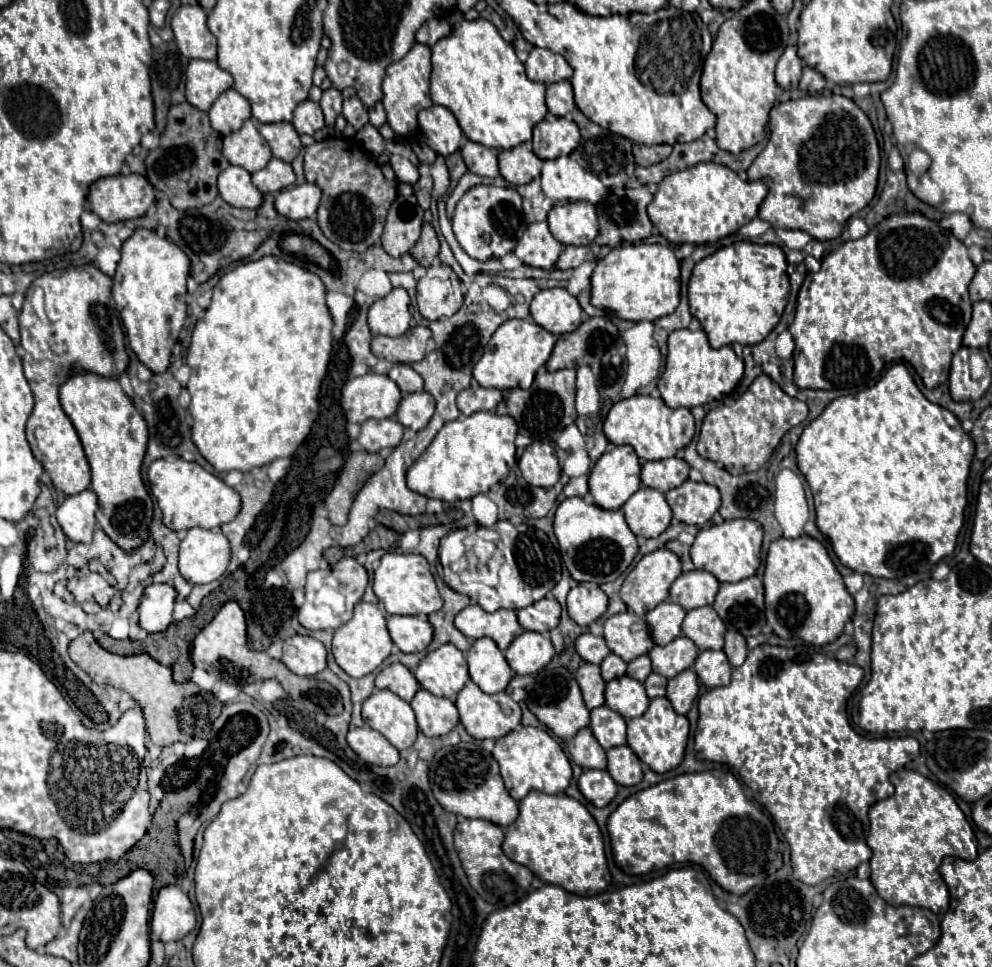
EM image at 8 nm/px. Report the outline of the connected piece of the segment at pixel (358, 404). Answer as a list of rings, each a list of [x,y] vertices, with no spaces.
[[[375,372],[347,379],[341,394],[341,406],[347,422],[353,424],[363,424],[369,418],[395,416],[401,400],[397,384],[389,376]]]

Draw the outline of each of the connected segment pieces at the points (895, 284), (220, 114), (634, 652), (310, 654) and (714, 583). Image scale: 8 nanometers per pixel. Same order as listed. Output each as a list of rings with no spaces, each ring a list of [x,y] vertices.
[[[919,212],[905,214],[905,216],[889,214],[865,238],[849,240],[849,242],[841,244],[835,252],[831,252],[827,258],[823,258],[819,272],[806,274],[797,297],[795,320],[789,326],[789,332],[795,340],[795,352],[793,352],[794,383],[799,388],[813,388],[813,390],[833,390],[835,388],[835,390],[849,390],[851,394],[855,394],[855,392],[861,392],[861,390],[873,386],[875,384],[873,380],[879,378],[883,366],[893,362],[893,360],[909,362],[915,368],[915,372],[921,376],[921,380],[927,388],[935,388],[935,386],[947,382],[951,358],[961,348],[963,332],[971,320],[971,300],[969,300],[967,286],[969,286],[973,274],[975,274],[975,266],[973,266],[971,258],[967,256],[967,246],[961,240],[957,240],[949,230],[945,230],[939,222],[929,220],[927,216],[923,216]]]
[[[229,88],[223,92],[209,110],[211,128],[215,128],[219,134],[227,136],[243,126],[245,120],[251,118],[251,104],[247,98],[243,98],[239,92]]]
[[[633,612],[615,614],[605,622],[605,642],[609,650],[625,662],[647,654],[655,646],[647,626],[643,626],[641,632],[631,632],[633,622],[639,622],[639,618]]]
[[[297,634],[283,642],[281,662],[299,676],[315,676],[327,668],[327,650],[323,642]]]
[[[705,570],[683,572],[671,586],[669,598],[671,602],[683,606],[685,610],[693,610],[699,606],[709,606],[715,600],[715,592],[719,590],[719,580]]]

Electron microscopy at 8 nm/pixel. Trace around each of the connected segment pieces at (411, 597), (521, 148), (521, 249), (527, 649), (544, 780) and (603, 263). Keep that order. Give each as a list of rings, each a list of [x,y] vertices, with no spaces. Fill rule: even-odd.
[[[389,552],[381,558],[379,568],[373,574],[373,592],[387,610],[387,614],[431,614],[443,606],[443,598],[437,590],[435,578],[427,560],[421,554],[395,554]]]
[[[525,142],[511,150],[499,152],[501,176],[513,186],[527,184],[533,178],[537,178],[541,172],[541,166],[543,166],[543,160],[533,154],[531,142]]]
[[[535,222],[529,224],[521,240],[517,242],[515,254],[527,266],[549,268],[557,262],[563,248],[565,246],[559,240],[555,240],[555,236],[549,232],[547,222]]]
[[[523,632],[505,650],[505,658],[515,674],[535,674],[545,668],[555,656],[555,648],[549,638],[539,632]]]
[[[519,726],[507,736],[499,738],[493,748],[493,756],[501,766],[501,776],[509,794],[519,802],[531,790],[547,792],[547,794],[563,794],[571,782],[571,764],[561,750],[561,746],[549,736],[543,728]]]
[[[671,245],[617,246],[595,264],[591,274],[591,304],[601,310],[613,310],[629,322],[655,322],[661,316],[673,314],[680,303],[680,289],[680,261]]]

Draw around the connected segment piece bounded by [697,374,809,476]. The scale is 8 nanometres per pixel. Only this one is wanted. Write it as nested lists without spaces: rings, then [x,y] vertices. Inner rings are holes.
[[[761,374],[755,378],[749,390],[735,400],[733,406],[717,406],[707,412],[699,432],[697,452],[703,458],[721,462],[725,470],[735,476],[755,472],[771,458],[785,432],[807,418],[807,412],[805,402],[787,396],[773,378]]]

